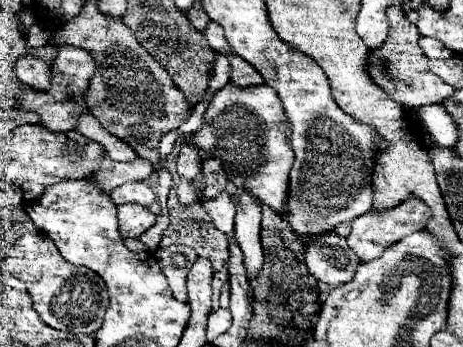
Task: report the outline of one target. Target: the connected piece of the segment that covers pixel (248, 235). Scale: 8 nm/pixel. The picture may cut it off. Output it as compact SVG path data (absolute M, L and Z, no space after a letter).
M243 191L235 215L235 239L245 255L245 269L249 277L257 277L263 265L263 249L259 241L261 231L261 201Z

